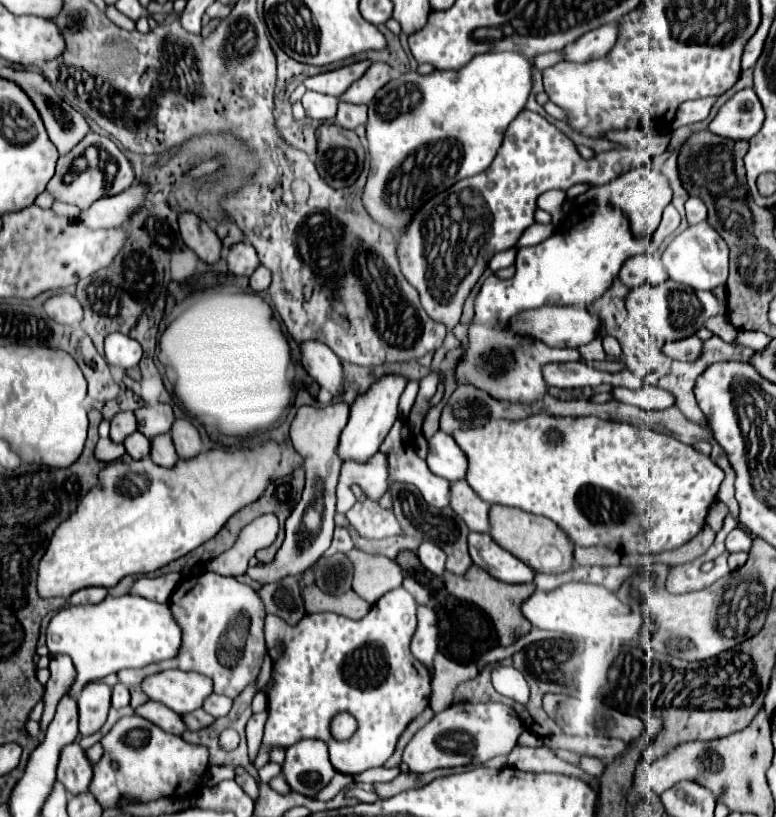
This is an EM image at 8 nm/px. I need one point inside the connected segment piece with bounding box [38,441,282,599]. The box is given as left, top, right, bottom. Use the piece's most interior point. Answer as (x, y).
(142, 516)

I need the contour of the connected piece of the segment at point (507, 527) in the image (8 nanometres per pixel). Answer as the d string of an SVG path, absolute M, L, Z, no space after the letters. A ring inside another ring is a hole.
M492 505L488 515L490 515L490 535L496 539L496 543L506 551L510 551L512 555L516 555L526 565L530 565L534 571L564 573L574 565L572 541L554 521L514 507L500 507L500 505Z

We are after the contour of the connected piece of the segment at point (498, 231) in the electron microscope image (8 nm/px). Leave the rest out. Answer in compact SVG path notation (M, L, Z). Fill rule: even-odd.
M520 111L516 119L506 127L500 151L496 153L496 159L492 165L482 171L480 175L474 175L470 179L462 179L456 185L452 185L448 191L436 195L430 199L412 219L412 223L406 227L404 235L398 237L398 259L404 277L418 289L424 311L434 319L448 327L454 327L460 321L462 305L466 297L470 295L472 287L488 267L488 261L498 253L506 251L516 245L516 239L534 223L534 211L536 211L536 199L544 191L550 189L562 189L576 183L590 183L590 185L604 185L618 175L640 167L646 161L644 153L630 151L630 149L612 149L598 153L592 159L582 159L572 143L560 129L550 125L544 117L540 117L534 111Z

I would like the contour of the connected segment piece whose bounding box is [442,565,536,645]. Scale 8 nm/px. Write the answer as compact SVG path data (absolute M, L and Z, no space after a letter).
M472 565L464 575L452 575L450 571L444 571L444 585L446 589L458 597L458 599L464 599L464 601L470 601L474 605L478 605L480 609L484 609L488 613L488 617L492 619L494 623L494 629L498 633L498 641L500 645L510 645L514 643L518 637L522 637L524 633L528 633L532 629L532 625L522 617L520 613L520 603L524 599L528 599L536 587L534 583L524 583L524 585L508 585L504 581L496 581L492 579L482 567L476 567Z

